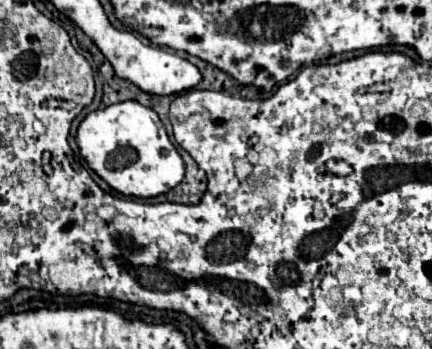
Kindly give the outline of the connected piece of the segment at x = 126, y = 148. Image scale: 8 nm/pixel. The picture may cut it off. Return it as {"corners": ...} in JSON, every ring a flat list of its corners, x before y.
{"corners":[[125,100,91,112,77,130,77,144,89,168,125,196,153,198,181,184,185,176,185,162,171,144,157,112,137,100]]}

